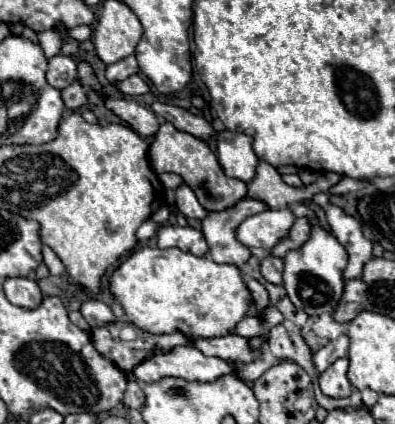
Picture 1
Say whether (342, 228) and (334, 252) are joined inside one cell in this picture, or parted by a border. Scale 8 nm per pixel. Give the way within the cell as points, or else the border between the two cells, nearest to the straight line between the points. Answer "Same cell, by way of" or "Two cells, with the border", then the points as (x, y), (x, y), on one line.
Two cells, with the border (331, 231), (348, 252), (348, 264), (342, 273), (342, 277), (345, 280)

